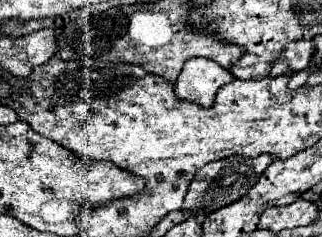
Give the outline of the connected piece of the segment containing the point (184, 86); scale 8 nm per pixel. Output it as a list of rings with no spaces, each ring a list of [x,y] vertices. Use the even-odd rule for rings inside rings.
[[[190,58],[174,84],[174,94],[178,100],[212,108],[218,90],[232,80],[234,76],[230,70],[224,70],[218,62],[208,58]]]

